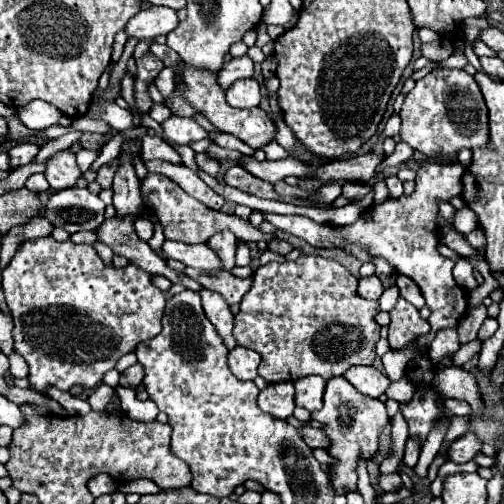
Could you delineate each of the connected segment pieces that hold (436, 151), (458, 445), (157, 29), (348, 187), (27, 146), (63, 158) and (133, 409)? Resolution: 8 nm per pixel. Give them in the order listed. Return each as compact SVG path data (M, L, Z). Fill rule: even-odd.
M438 67L406 95L400 109L402 141L426 157L454 157L462 147L474 149L488 143L488 109L478 83L464 69Z
M466 433L452 443L448 459L454 463L466 463L472 461L480 451L482 451L482 441L476 437L476 433Z
M150 7L136 13L128 25L126 33L136 39L154 39L158 35L168 35L178 27L178 15L174 9L168 7Z
M344 183L342 195L348 199L362 199L370 193L370 187L366 183Z
M18 143L16 147L12 147L8 151L10 167L20 167L20 165L32 163L34 157L38 155L38 151L40 151L40 145L36 145L36 143Z
M60 151L60 153L52 155L48 159L48 169L44 175L46 175L50 187L56 191L76 187L78 179L82 177L82 173L76 165L76 157L70 151Z
M118 387L116 389L118 395L120 395L120 401L122 401L122 409L126 411L126 415L134 421L142 421L142 423L150 423L150 421L156 421L156 415L158 415L158 407L146 399L146 401L138 401L136 399L136 393L134 389L124 389L124 387Z

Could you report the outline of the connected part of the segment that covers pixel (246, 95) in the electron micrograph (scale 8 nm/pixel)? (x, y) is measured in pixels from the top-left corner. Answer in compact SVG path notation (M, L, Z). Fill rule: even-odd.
M238 79L226 91L226 101L230 103L230 107L238 107L238 109L258 107L260 99L262 99L262 93L256 79Z

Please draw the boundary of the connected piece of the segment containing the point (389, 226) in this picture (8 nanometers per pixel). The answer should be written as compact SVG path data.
M426 161L416 171L416 191L410 197L398 197L398 199L386 199L382 205L372 207L372 219L364 221L358 219L350 227L330 227L314 223L308 217L300 215L274 215L262 211L264 219L272 223L276 229L294 233L296 237L302 237L312 247L344 247L360 261L370 261L372 257L386 259L398 273L410 277L420 287L426 305L432 309L432 315L428 319L432 331L420 339L420 343L430 343L436 337L436 331L442 327L456 327L458 319L464 315L468 307L466 291L460 289L452 277L454 261L448 257L442 257L436 249L438 245L438 225L436 225L436 213L438 213L438 199L446 201L454 195L460 195L460 183L462 183L464 167L456 163L440 163L440 161Z

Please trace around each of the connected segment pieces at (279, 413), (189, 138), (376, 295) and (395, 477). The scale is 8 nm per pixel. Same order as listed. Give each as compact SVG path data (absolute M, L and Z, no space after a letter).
M268 383L266 389L258 395L258 405L262 411L276 415L278 419L286 419L294 411L294 385L292 383Z
M170 117L162 123L162 127L164 127L164 135L172 143L180 143L180 145L190 145L194 141L208 137L208 133L194 119L186 119L186 117Z
M372 275L372 277L360 277L360 281L358 281L358 293L360 293L360 297L376 301L376 299L380 299L382 291L384 291L384 287L382 287L382 283L380 283L380 279L376 275Z
M378 473L378 485L380 485L382 491L394 491L402 485L402 481L400 481L398 473L388 473L388 475Z

